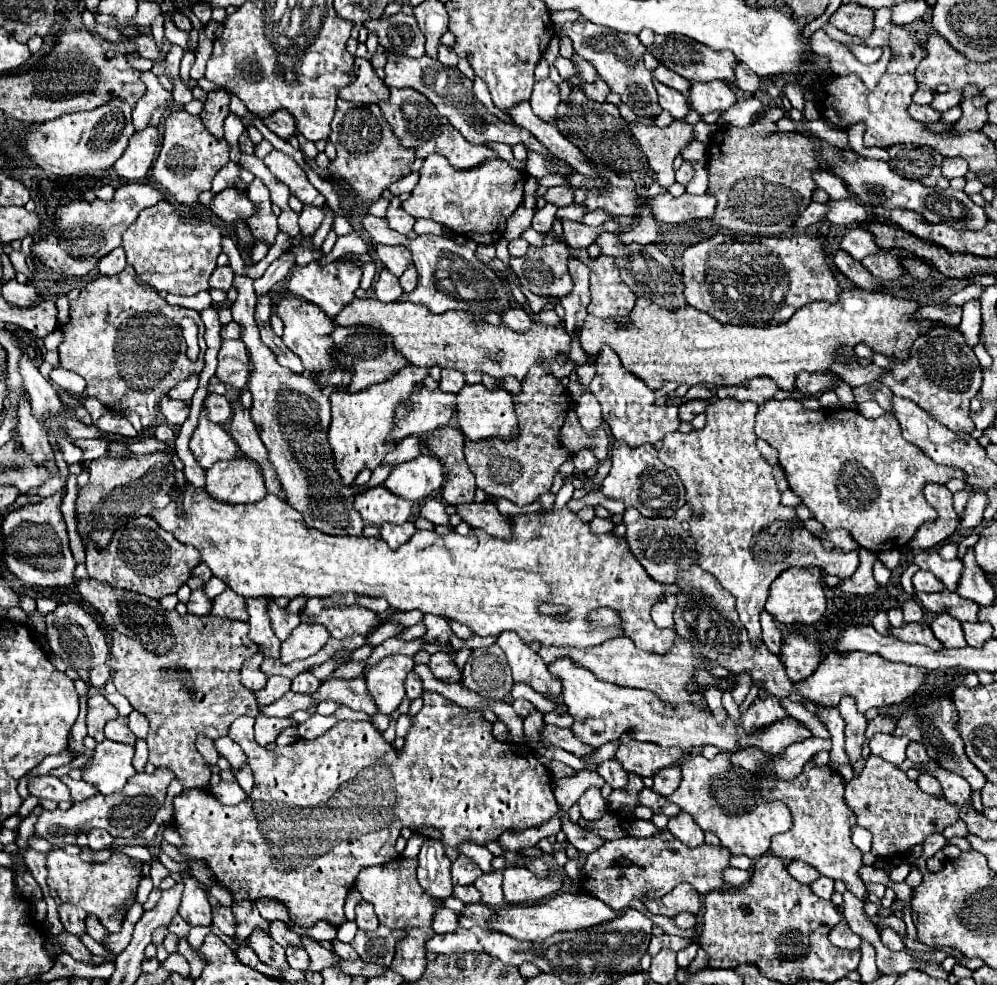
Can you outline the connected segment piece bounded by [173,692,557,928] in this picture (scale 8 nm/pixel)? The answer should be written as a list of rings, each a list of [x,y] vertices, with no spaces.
[[[423,692],[423,702],[425,704],[423,704],[421,712],[413,718],[413,726],[407,734],[407,744],[401,750],[397,750],[393,744],[387,744],[385,738],[381,736],[381,732],[371,722],[347,722],[347,720],[337,722],[331,730],[327,730],[323,736],[319,736],[315,740],[299,738],[289,746],[281,746],[281,748],[277,746],[275,750],[267,750],[267,748],[263,748],[255,742],[255,736],[253,736],[253,724],[255,722],[253,722],[253,718],[251,716],[237,718],[231,724],[228,736],[235,740],[243,748],[243,752],[247,754],[249,766],[251,766],[253,776],[255,776],[255,786],[253,786],[251,794],[237,806],[225,806],[219,800],[215,800],[207,790],[201,790],[201,788],[185,788],[179,796],[175,796],[173,798],[175,830],[185,840],[185,848],[181,850],[181,854],[187,856],[187,858],[207,860],[215,878],[231,890],[233,900],[273,898],[273,900],[283,902],[287,906],[289,916],[297,926],[311,928],[319,920],[325,920],[331,926],[341,926],[343,922],[347,922],[345,912],[343,912],[343,902],[345,902],[345,896],[347,896],[349,888],[353,886],[359,870],[365,868],[365,866],[379,866],[379,864],[387,864],[387,862],[395,860],[397,858],[395,840],[399,838],[401,828],[421,828],[423,824],[437,828],[441,832],[441,844],[445,848],[447,858],[451,862],[455,862],[455,858],[459,856],[457,848],[463,842],[473,842],[473,844],[483,844],[485,846],[505,830],[523,832],[527,828],[539,828],[557,812],[557,802],[555,802],[553,788],[551,788],[551,776],[547,774],[547,768],[539,760],[535,760],[535,754],[529,746],[525,746],[525,744],[517,746],[517,744],[511,744],[511,742],[495,740],[491,736],[491,724],[481,718],[481,712],[465,712],[457,704],[449,702],[447,698],[443,698],[437,692]]]

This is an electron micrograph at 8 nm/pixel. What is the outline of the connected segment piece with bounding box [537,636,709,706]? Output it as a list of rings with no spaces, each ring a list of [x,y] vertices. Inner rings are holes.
[[[619,636],[619,638],[611,638],[595,648],[587,648],[587,650],[555,650],[555,648],[539,648],[537,652],[541,656],[541,660],[545,664],[553,662],[559,656],[569,656],[575,662],[579,662],[579,666],[589,668],[599,680],[603,682],[611,682],[617,686],[629,686],[629,688],[643,688],[643,690],[651,690],[663,704],[669,706],[679,706],[685,702],[691,704],[705,704],[705,696],[701,692],[689,692],[687,686],[693,684],[693,674],[697,670],[707,670],[709,666],[707,662],[701,662],[695,654],[693,654],[693,646],[687,640],[679,640],[679,644],[675,646],[675,650],[671,650],[671,654],[651,654],[651,652],[643,652],[635,646],[635,642],[631,642],[631,638]]]

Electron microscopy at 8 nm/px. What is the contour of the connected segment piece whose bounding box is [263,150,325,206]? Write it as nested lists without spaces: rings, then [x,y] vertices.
[[[273,150],[271,154],[267,154],[263,158],[265,166],[281,180],[289,186],[289,190],[303,202],[303,204],[313,204],[313,206],[321,206],[325,204],[325,196],[307,180],[303,168],[287,154]]]

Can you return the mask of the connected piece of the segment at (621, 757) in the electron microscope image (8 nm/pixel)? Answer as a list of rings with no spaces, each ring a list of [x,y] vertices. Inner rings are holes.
[[[633,732],[623,734],[619,740],[621,746],[615,752],[615,760],[619,760],[627,772],[639,776],[655,776],[659,770],[679,764],[685,754],[679,748],[663,748],[655,742],[639,742],[633,738]]]

